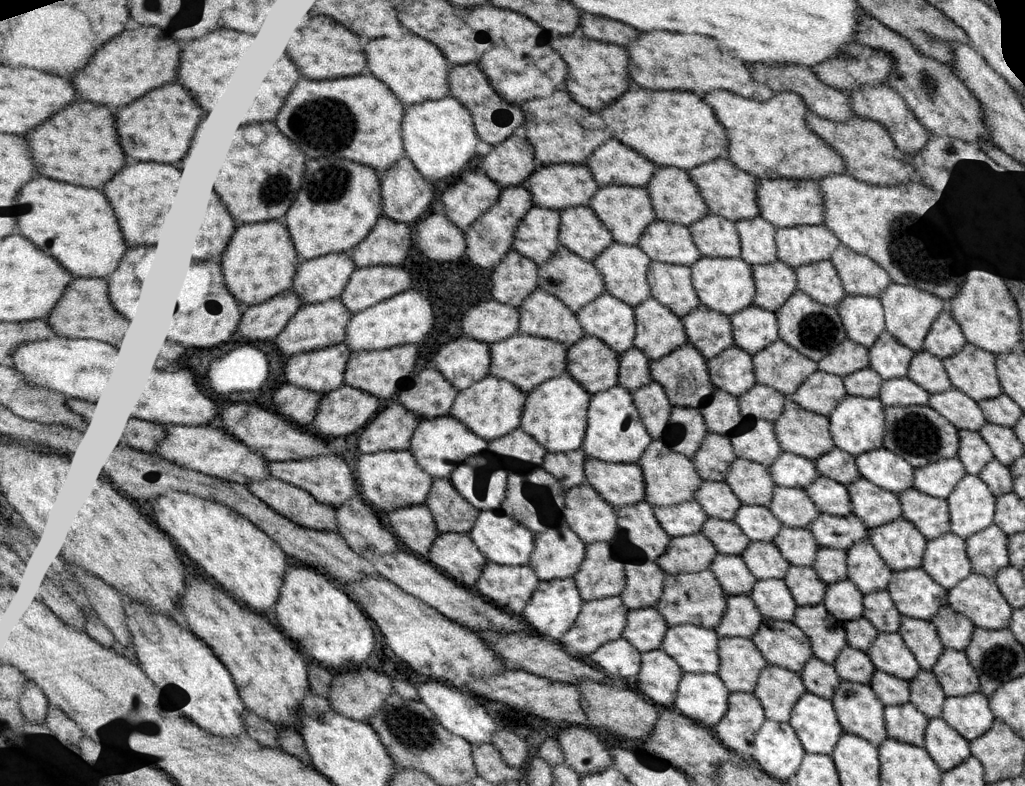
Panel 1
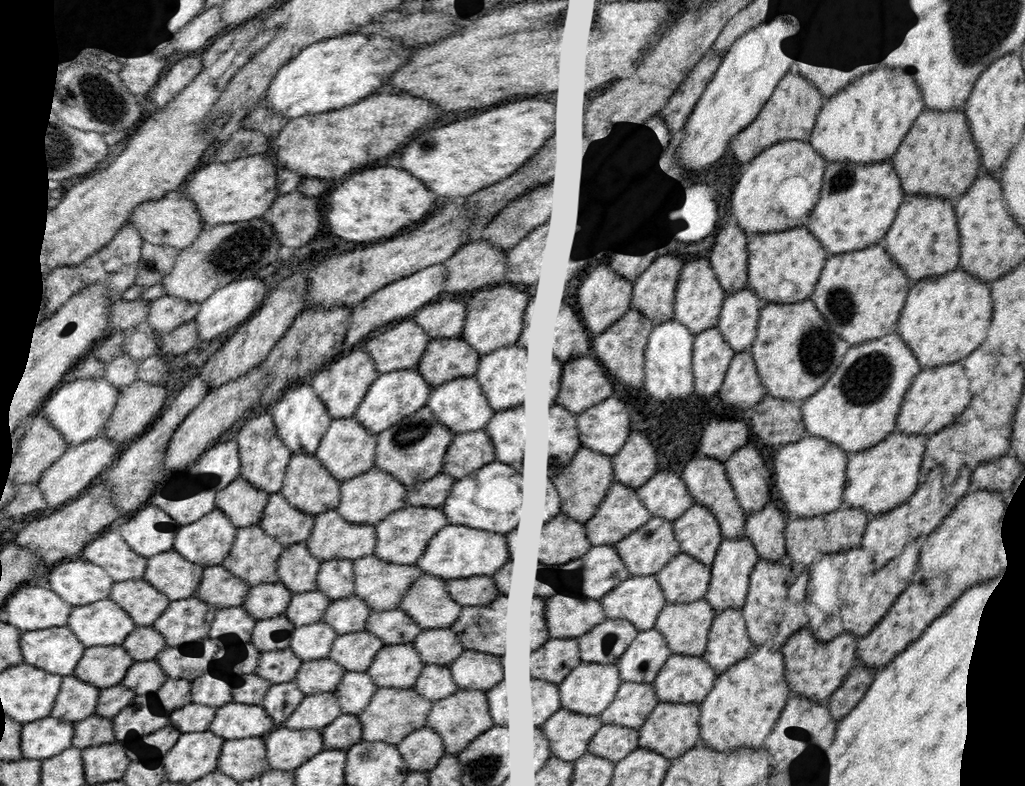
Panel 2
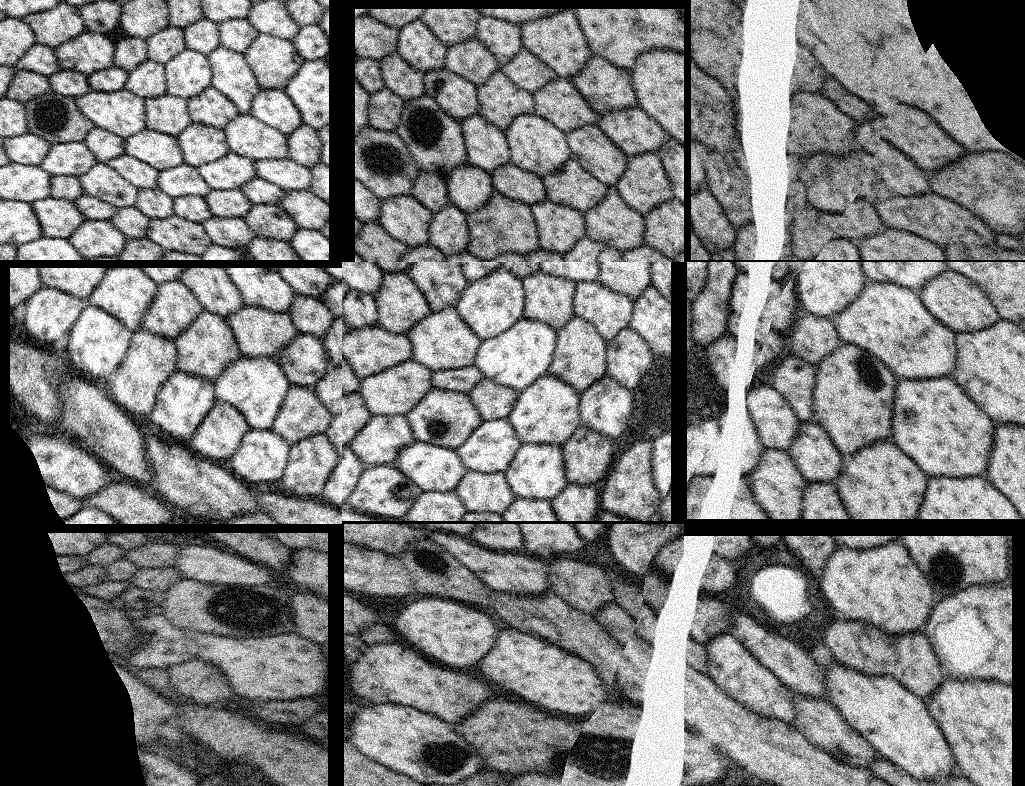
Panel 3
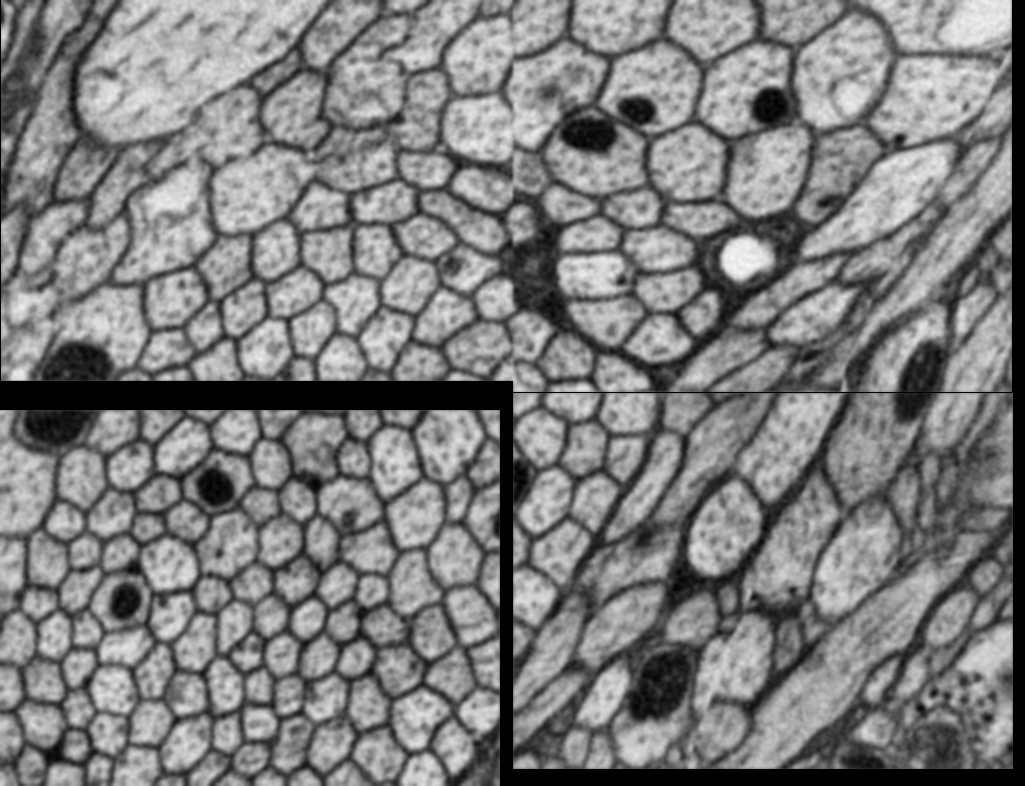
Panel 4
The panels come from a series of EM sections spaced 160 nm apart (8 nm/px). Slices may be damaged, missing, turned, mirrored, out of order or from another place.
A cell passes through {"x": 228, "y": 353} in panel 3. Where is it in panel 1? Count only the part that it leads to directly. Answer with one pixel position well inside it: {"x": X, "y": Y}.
{"x": 740, "y": 662}

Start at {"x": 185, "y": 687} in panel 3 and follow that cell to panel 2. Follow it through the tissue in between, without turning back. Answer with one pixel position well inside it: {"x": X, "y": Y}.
{"x": 170, "y": 222}

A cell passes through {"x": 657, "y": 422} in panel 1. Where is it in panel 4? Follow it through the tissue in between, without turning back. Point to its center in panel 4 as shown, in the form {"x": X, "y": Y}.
{"x": 354, "y": 458}

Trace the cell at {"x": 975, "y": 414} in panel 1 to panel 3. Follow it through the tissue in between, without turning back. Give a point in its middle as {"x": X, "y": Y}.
{"x": 271, "y": 16}

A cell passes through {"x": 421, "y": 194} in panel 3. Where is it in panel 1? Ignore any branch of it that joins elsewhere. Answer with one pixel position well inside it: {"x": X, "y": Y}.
{"x": 758, "y": 403}

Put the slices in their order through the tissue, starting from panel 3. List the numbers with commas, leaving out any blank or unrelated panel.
3, 4, 2, 1

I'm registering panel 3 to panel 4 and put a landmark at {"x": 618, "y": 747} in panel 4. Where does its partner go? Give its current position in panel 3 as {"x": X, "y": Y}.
{"x": 190, "y": 593}

